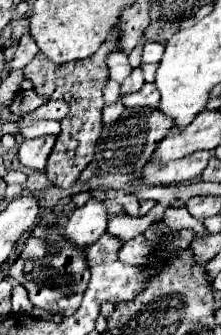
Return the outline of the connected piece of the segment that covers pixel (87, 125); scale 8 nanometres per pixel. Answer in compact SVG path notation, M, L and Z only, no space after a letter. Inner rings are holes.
M117 29L109 35L109 41L105 41L97 53L93 53L87 59L65 63L65 65L53 65L43 53L37 53L35 59L23 69L25 79L29 79L35 85L35 91L39 95L45 95L49 99L63 99L69 103L71 111L61 121L61 135L57 137L57 143L53 147L53 153L47 161L47 177L55 187L69 189L79 179L79 173L93 161L93 147L101 135L103 123L101 123L101 109L103 109L103 87L109 79L109 69L105 65L105 57L111 51L117 51Z

